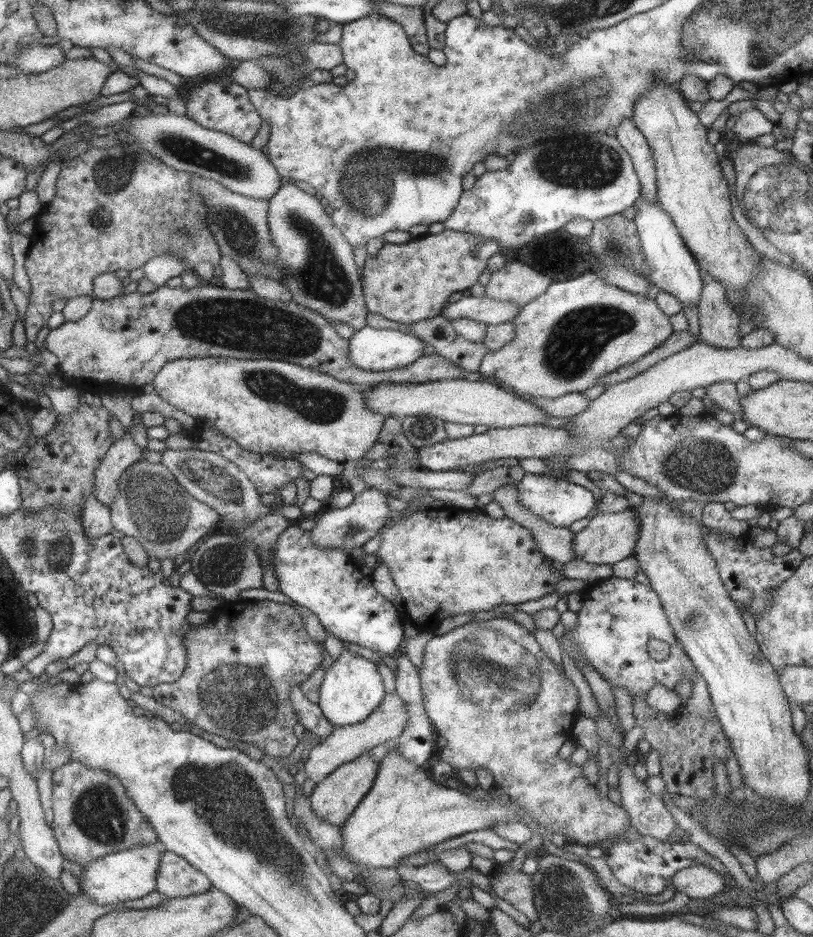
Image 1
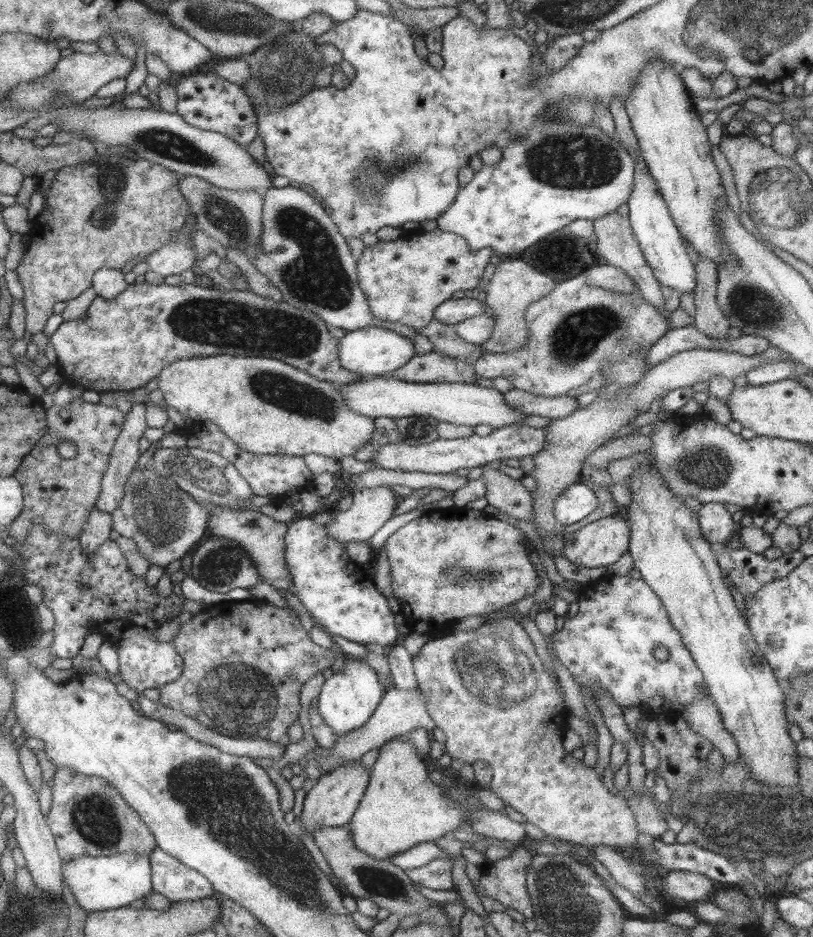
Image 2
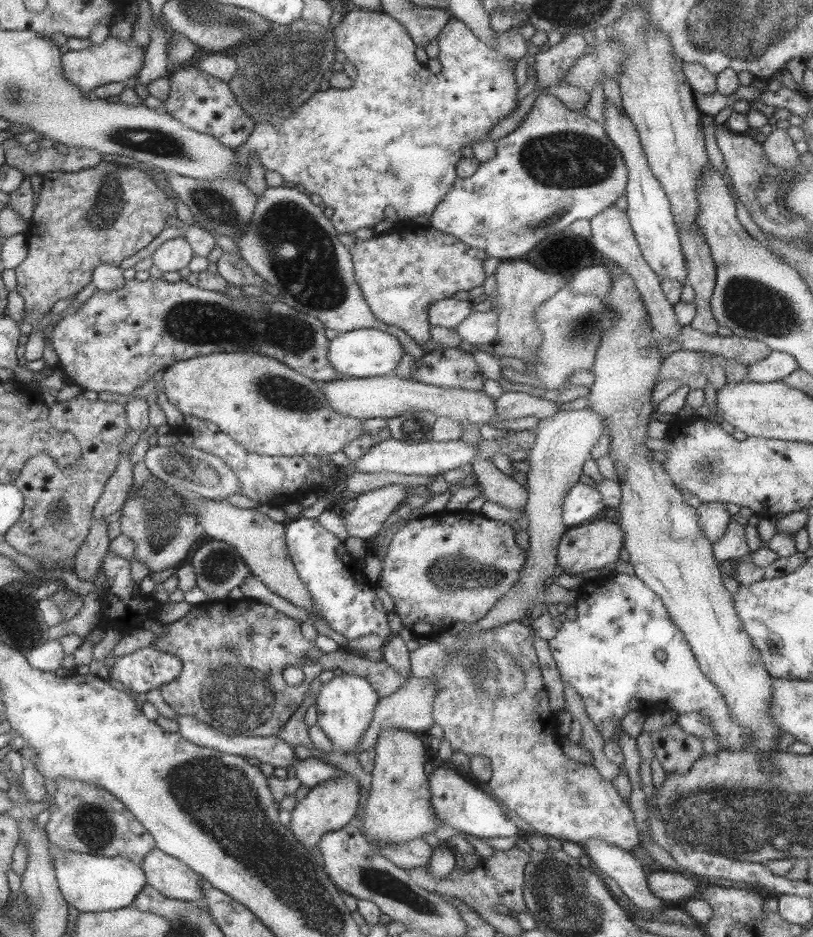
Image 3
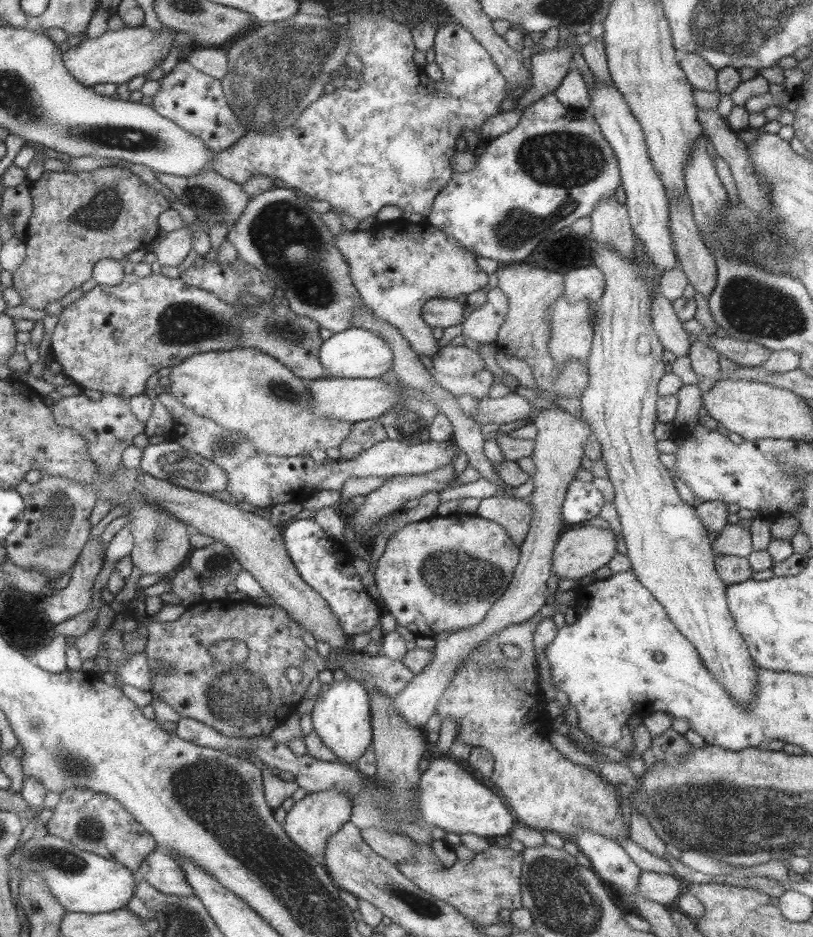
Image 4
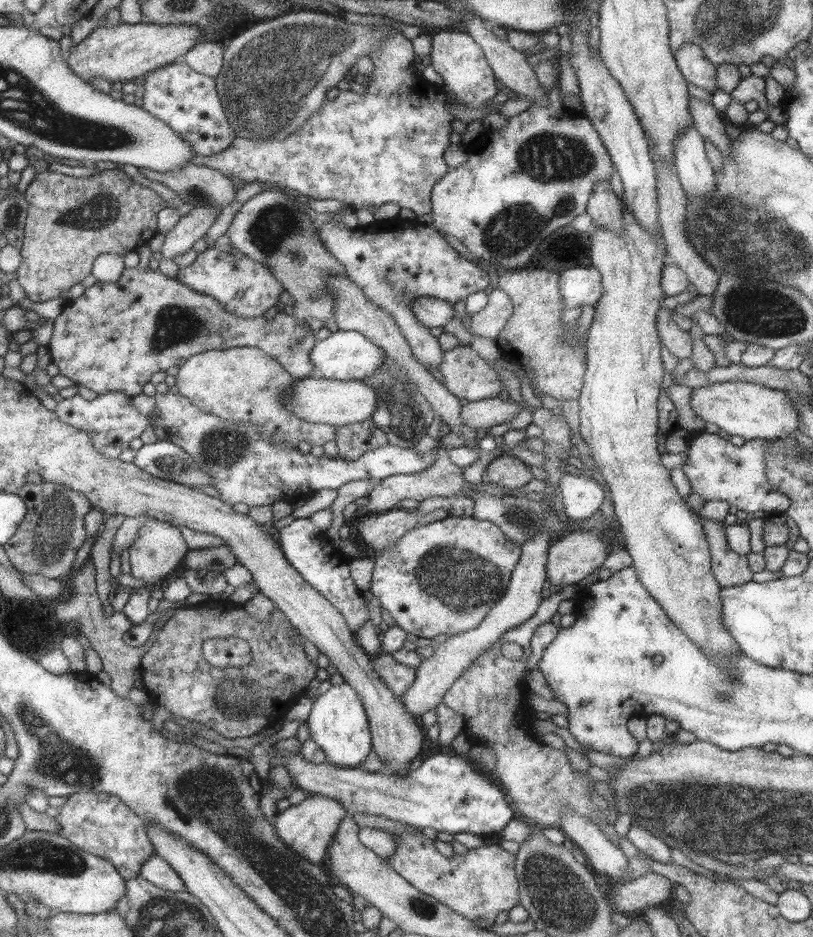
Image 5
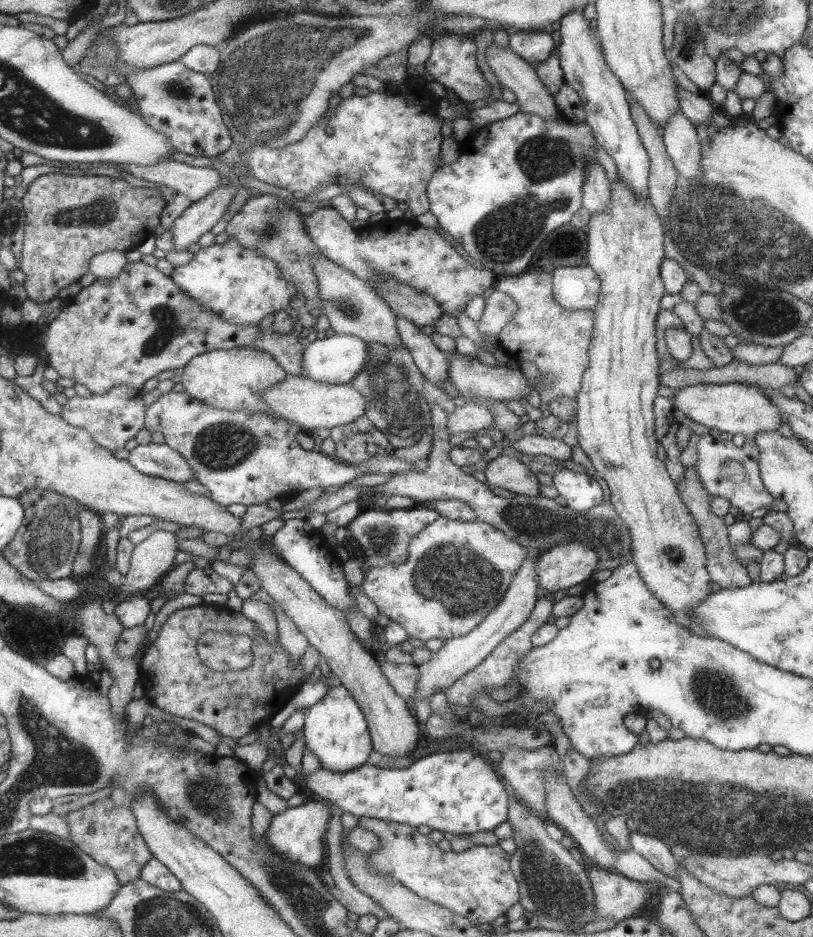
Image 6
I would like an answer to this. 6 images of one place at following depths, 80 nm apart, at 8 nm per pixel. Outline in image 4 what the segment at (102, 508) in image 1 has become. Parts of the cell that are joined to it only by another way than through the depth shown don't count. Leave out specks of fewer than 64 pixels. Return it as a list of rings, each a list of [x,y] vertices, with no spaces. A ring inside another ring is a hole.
[[[98,537],[87,540],[73,564],[67,586],[41,598],[41,608],[45,610],[47,620],[56,625],[87,611],[93,594],[91,587],[102,568],[104,554]]]

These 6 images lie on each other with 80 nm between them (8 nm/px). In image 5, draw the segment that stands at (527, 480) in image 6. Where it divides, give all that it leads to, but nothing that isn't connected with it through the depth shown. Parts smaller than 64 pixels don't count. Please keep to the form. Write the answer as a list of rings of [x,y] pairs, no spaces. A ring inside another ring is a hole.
[[[505,453],[490,461],[484,472],[487,480],[507,489],[521,488],[532,478],[523,461]]]

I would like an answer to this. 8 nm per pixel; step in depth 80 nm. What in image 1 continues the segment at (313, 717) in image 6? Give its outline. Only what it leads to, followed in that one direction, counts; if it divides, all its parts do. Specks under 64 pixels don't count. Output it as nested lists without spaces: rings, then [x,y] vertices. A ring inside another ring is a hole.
[[[343,647],[343,651],[341,651],[339,657],[337,657],[337,661],[331,663],[323,676],[323,681],[318,688],[317,706],[320,708],[322,715],[334,728],[341,728],[349,724],[357,724],[357,722],[361,722],[364,718],[367,718],[367,716],[377,708],[377,705],[384,697],[384,693],[381,676],[377,671],[376,664],[358,654],[351,654]]]

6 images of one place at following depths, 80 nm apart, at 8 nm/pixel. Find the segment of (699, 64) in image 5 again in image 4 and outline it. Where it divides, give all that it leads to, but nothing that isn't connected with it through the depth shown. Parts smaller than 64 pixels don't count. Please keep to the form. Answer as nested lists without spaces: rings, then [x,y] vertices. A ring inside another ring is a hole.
[[[679,54],[678,64],[692,88],[706,92],[718,91],[716,86],[717,71],[711,68],[705,60],[702,60],[699,54]]]

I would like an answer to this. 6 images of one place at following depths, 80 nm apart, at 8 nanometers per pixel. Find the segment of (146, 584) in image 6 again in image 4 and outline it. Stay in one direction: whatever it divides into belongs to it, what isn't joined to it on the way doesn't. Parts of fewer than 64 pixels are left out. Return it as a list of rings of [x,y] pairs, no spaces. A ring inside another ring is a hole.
[[[144,498],[141,505],[132,509],[132,512],[126,513],[126,520],[125,526],[129,528],[134,543],[129,559],[131,559],[132,567],[138,569],[141,575],[162,574],[166,576],[167,573],[175,570],[189,554],[189,548],[191,548],[189,535],[192,530],[184,522],[173,518],[164,510],[154,508]]]

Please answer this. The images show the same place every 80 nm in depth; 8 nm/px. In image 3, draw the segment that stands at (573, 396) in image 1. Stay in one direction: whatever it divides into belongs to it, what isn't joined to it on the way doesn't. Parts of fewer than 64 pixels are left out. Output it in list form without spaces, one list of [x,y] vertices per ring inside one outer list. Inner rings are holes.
[[[504,392],[494,400],[494,411],[498,420],[513,420],[523,416],[545,418],[554,412],[561,411],[557,405],[543,398],[535,397],[524,392]]]

